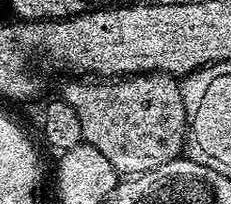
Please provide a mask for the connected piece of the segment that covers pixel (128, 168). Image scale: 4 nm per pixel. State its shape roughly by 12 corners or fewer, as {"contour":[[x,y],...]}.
{"contour":[[170,74],[72,80],[63,101],[121,175],[186,150]]}

